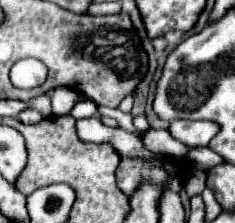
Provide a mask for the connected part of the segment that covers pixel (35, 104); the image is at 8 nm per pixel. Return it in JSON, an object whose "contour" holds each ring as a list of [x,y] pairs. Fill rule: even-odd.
{"contour":[[[49,93],[33,97],[31,101],[27,101],[32,109],[43,113],[43,115],[51,115],[51,101],[49,101]]]}

